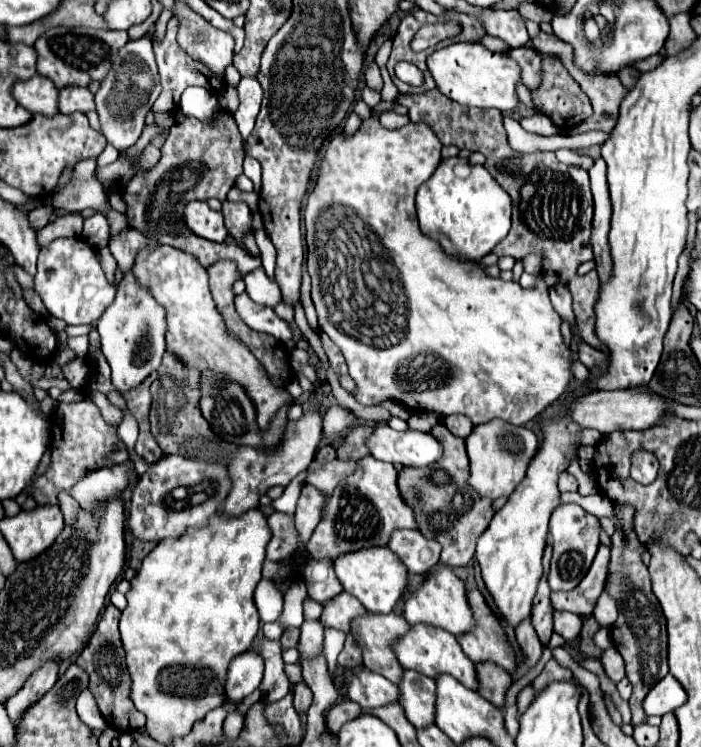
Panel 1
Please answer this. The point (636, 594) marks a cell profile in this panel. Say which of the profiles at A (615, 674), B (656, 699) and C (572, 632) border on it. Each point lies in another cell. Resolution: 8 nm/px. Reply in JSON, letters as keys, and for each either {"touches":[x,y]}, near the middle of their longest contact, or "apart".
{"A":{"touches":[622,659]},"B":{"touches":[648,692]},"C":"apart"}

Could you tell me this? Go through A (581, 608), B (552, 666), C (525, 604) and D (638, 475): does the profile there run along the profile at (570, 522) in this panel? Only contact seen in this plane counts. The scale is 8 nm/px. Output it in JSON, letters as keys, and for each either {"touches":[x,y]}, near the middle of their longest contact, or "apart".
{"A":{"touches":[583,577]},"B":"apart","C":{"touches":[549,519]},"D":"apart"}

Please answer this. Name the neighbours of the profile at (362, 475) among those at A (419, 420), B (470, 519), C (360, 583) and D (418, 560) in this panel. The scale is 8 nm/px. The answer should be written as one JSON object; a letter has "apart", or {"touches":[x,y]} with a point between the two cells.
{"A":"apart","B":{"touches":[405,501]},"C":{"touches":[358,549]},"D":{"touches":[396,528]}}

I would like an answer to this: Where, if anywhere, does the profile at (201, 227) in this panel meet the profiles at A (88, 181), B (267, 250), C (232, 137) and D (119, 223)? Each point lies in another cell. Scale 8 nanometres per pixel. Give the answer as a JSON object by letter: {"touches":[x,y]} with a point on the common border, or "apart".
{"A":"apart","B":"apart","C":{"touches":[190,230]},"D":"apart"}

